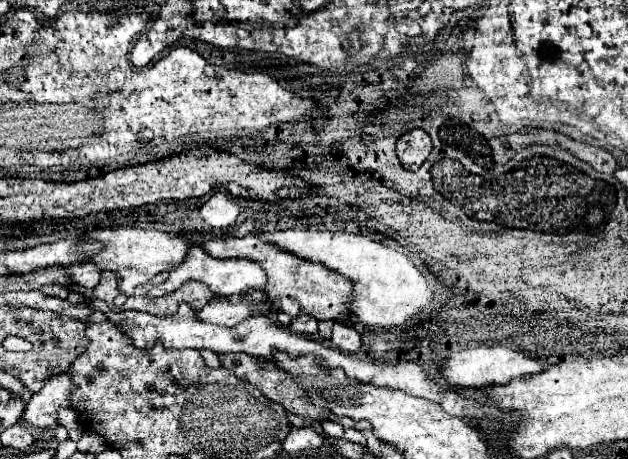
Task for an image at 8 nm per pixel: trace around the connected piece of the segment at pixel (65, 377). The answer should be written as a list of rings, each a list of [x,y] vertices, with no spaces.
[[[68,372],[48,380],[44,390],[36,392],[24,410],[24,424],[28,426],[56,426],[58,410],[72,406],[72,378]]]

